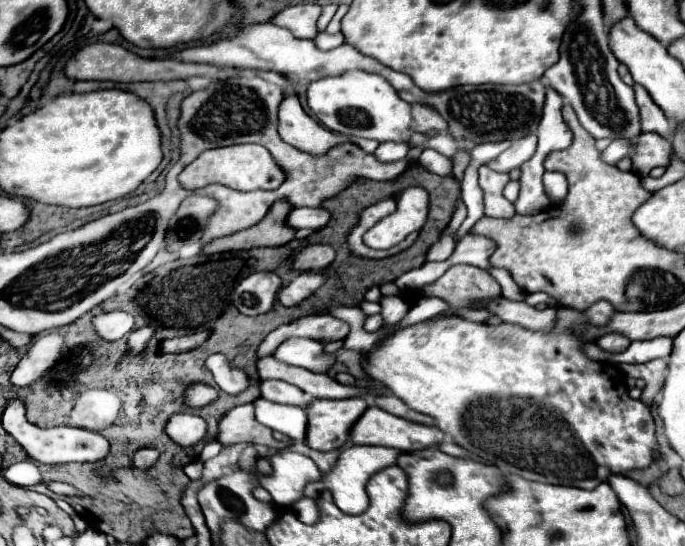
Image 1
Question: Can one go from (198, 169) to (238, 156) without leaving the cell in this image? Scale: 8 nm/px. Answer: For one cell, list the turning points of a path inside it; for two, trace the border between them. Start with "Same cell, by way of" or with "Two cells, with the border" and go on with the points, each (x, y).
Same cell, by way of (219, 168)

